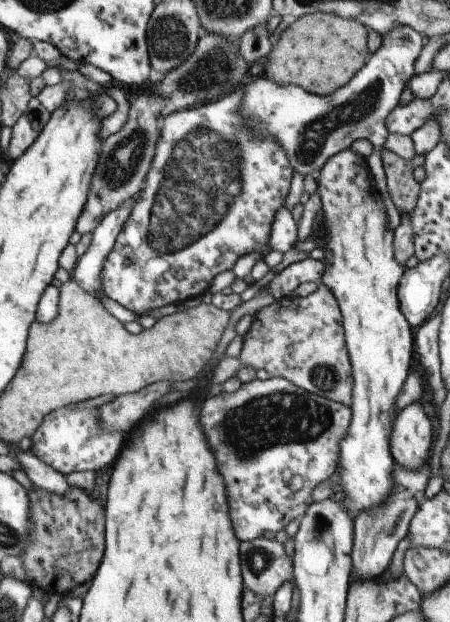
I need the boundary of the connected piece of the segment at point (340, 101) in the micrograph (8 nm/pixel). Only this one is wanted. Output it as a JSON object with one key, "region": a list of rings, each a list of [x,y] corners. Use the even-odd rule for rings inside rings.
{"region":[[[407,26],[393,27],[384,36],[381,36],[381,46],[374,53],[366,58],[363,67],[353,77],[333,93],[320,96],[302,87],[287,84],[278,86],[265,76],[257,77],[255,80],[248,80],[243,89],[244,96],[240,101],[240,117],[244,120],[247,128],[252,128],[256,132],[256,137],[268,136],[277,142],[283,150],[293,173],[307,175],[316,172],[324,163],[337,152],[349,148],[355,139],[367,139],[373,146],[372,153],[365,158],[369,172],[372,175],[375,187],[378,190],[383,206],[385,206],[385,218],[387,226],[394,230],[399,225],[399,215],[386,191],[386,179],[381,163],[380,151],[383,148],[386,135],[387,116],[399,105],[399,97],[405,89],[409,79],[415,75],[413,73],[413,63],[421,51],[421,35]]]}

